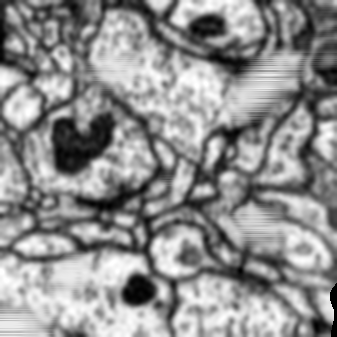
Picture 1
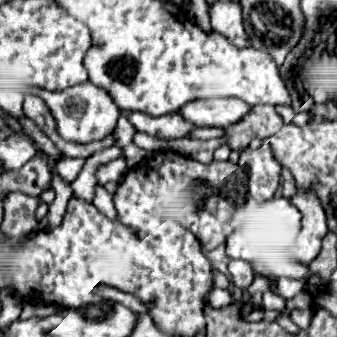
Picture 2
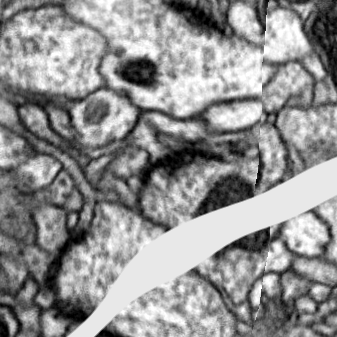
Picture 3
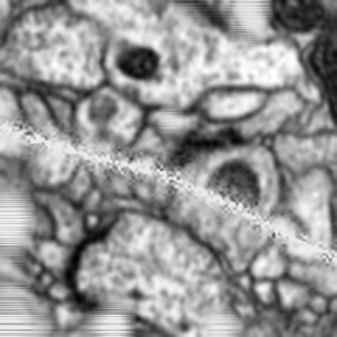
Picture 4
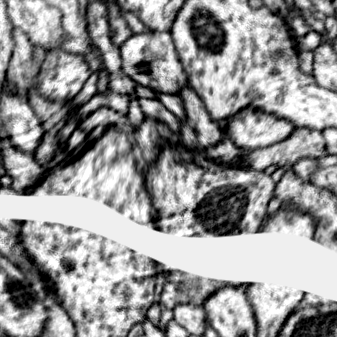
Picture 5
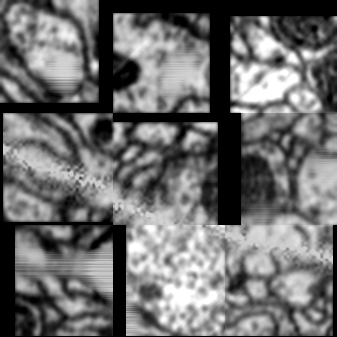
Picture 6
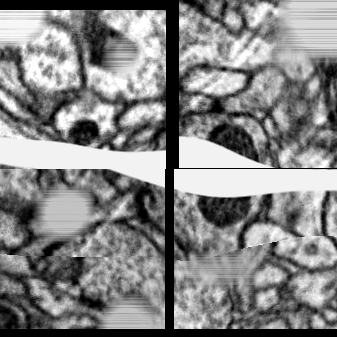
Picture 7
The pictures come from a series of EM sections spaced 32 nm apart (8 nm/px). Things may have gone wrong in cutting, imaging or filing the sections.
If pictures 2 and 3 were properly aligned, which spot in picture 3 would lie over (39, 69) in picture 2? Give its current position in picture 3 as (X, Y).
(59, 81)

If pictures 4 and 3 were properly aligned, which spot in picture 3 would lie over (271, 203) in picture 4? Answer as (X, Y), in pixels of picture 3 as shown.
(276, 174)

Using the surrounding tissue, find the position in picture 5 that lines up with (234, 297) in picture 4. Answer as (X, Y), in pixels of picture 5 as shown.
(149, 321)

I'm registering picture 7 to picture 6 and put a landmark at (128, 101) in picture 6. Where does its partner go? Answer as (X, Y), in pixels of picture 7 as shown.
(127, 81)

